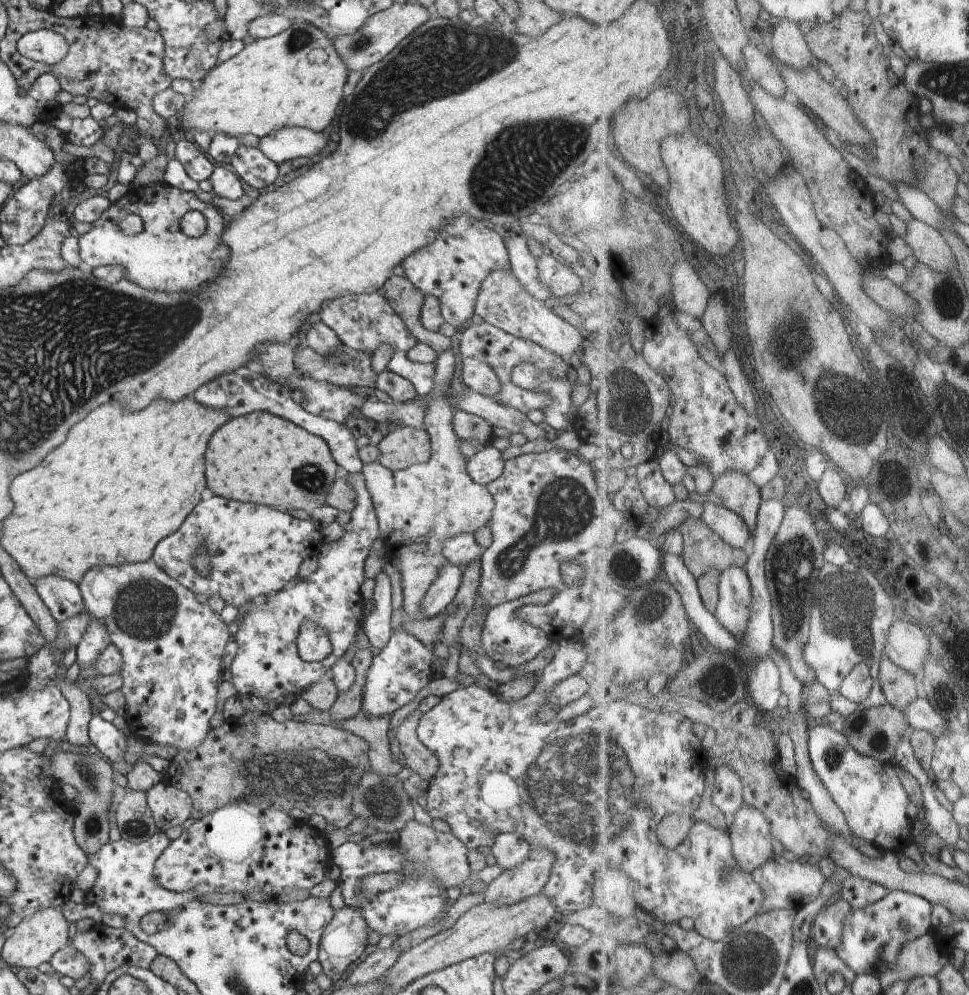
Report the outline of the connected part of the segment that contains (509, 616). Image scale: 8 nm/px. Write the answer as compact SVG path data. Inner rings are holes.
M526 596L489 608L482 634L477 637L476 650L486 654L494 662L502 662L506 667L515 668L525 665L530 660L534 661L540 652L550 646L551 640L544 630L523 622L516 616L516 611L525 605L530 605L530 602L530 596Z

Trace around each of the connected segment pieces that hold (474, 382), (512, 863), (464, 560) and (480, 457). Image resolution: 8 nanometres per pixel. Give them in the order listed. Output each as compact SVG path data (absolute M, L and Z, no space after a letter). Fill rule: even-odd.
M471 356L463 357L461 380L468 390L485 397L494 398L501 390L501 382L491 366Z
M518 831L501 833L492 848L492 855L496 864L503 871L516 868L518 864L524 863L530 854L530 847L526 839Z
M464 533L453 536L443 542L443 555L447 558L448 563L462 569L468 565L480 562L481 554L484 548L474 534Z
M489 443L482 446L467 460L467 469L474 482L489 485L502 474L505 460L500 451Z

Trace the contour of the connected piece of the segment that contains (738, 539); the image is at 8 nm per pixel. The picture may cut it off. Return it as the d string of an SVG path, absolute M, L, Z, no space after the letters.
M708 502L706 514L703 519L720 533L726 542L732 543L739 549L746 548L753 536L753 528L748 521L738 512L728 507Z

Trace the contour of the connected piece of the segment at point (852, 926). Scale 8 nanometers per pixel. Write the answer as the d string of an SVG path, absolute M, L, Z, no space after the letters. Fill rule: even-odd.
M892 891L884 900L862 910L854 909L848 914L846 936L837 952L858 974L882 977L888 970L892 970L892 966L897 965L908 943L934 931L932 927L934 908L936 908L934 903L923 896L908 891ZM904 922L910 927L908 932L902 928Z

